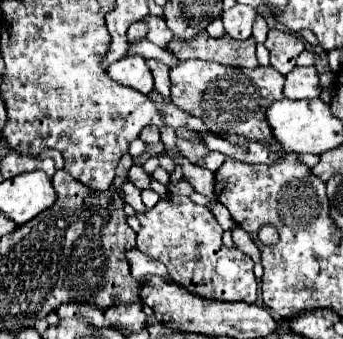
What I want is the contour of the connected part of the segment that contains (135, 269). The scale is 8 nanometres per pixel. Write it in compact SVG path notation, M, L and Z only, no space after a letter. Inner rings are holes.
M132 248L130 252L126 252L126 260L130 260L130 272L138 282L142 282L146 276L162 276L162 278L170 280L168 272L166 272L166 266L160 264L158 260L146 256L138 248Z

